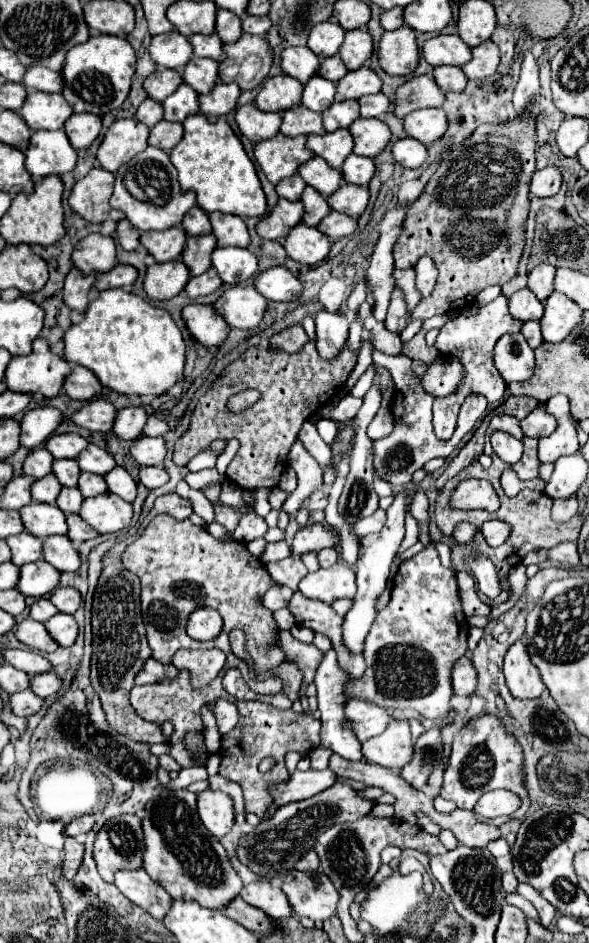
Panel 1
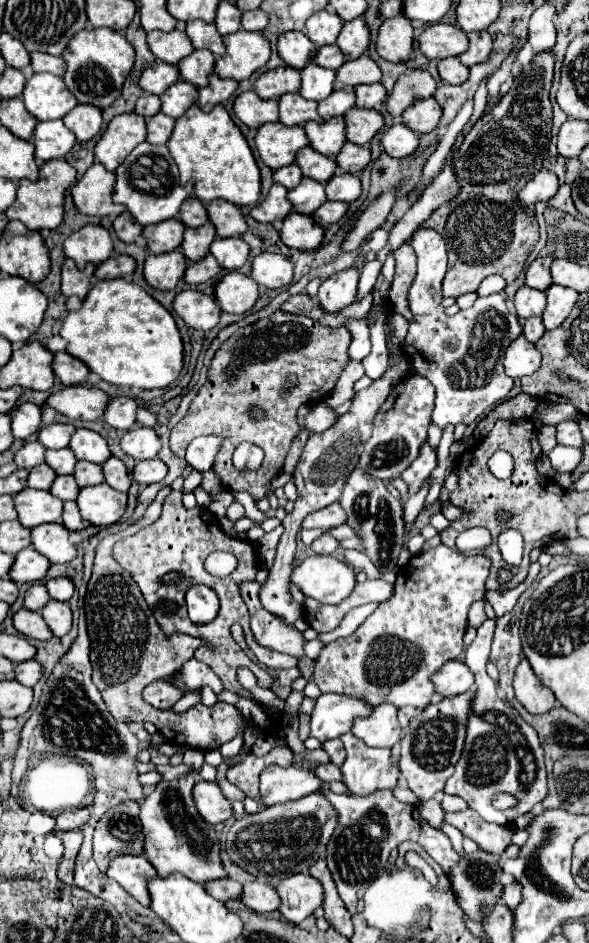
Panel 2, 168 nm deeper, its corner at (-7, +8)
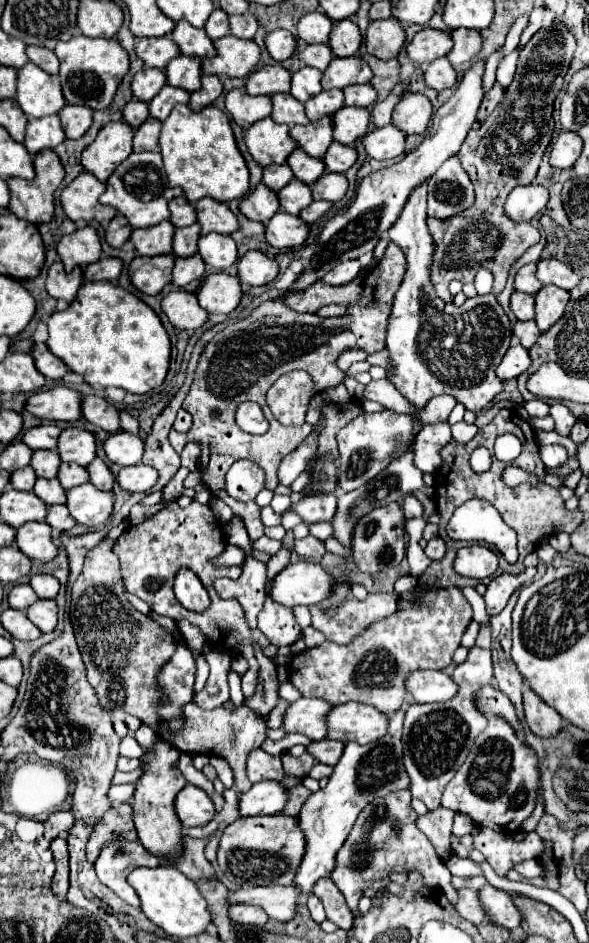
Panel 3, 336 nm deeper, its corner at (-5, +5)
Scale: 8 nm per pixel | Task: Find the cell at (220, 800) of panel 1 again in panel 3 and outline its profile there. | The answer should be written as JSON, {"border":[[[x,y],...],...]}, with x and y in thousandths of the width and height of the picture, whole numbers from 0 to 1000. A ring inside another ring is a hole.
{"border":[[[319,830],[299,845],[299,862],[312,877],[333,877],[357,873],[367,866],[367,856],[346,837]]]}

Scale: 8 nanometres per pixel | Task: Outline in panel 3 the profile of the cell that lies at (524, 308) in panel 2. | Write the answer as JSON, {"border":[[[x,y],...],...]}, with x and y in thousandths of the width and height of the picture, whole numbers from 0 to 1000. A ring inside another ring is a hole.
{"border":[[[873,309],[869,315],[866,315],[866,326],[869,326],[869,332],[876,334],[876,338],[883,340],[896,340],[896,338],[907,338],[910,330],[907,330],[907,315],[896,313],[896,311],[879,311]]]}

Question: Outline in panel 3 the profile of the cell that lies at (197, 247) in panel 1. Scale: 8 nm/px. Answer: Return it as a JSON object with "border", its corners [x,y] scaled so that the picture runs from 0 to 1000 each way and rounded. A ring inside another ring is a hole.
{"border":[[[329,236],[312,243],[299,243],[292,266],[299,273],[326,273],[336,268],[336,253],[340,253],[340,239]]]}

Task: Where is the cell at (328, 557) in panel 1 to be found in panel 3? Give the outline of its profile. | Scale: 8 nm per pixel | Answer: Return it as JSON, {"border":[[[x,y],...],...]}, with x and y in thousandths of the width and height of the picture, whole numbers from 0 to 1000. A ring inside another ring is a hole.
{"border":[[[523,567],[516,572],[503,572],[496,584],[503,584],[516,593],[547,593],[550,586],[553,586],[553,580],[550,580],[547,574],[540,574],[537,569]]]}

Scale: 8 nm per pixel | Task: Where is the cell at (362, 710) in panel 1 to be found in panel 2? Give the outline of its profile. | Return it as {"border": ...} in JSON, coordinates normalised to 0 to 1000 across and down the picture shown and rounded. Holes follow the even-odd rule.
{"border":[[[560,734],[543,736],[526,757],[526,774],[533,783],[553,787],[574,783],[577,778],[594,776],[601,761],[625,757],[628,757],[628,747],[618,742]]]}

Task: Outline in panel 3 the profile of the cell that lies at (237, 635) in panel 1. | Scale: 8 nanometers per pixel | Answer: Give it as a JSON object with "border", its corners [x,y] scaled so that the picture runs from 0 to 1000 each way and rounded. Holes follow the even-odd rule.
{"border":[[[431,684],[431,692],[441,705],[441,716],[438,716],[438,731],[428,741],[418,741],[414,748],[428,750],[431,754],[441,754],[445,758],[455,758],[469,745],[472,745],[472,714],[469,714],[469,703],[462,703],[455,697],[445,695],[445,688]]]}

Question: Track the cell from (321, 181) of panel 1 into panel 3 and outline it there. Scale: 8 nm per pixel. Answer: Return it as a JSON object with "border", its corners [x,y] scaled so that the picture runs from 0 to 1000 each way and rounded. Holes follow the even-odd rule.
{"border":[[[513,158],[496,160],[496,164],[489,166],[489,175],[496,177],[503,190],[509,190],[520,196],[537,194],[547,186],[550,186],[550,173],[543,169],[526,166],[523,162],[516,162]]]}

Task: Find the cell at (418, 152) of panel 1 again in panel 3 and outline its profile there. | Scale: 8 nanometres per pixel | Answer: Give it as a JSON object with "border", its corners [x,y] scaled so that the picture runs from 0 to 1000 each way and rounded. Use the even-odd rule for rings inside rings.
{"border":[[[655,133],[649,137],[625,141],[615,152],[632,169],[652,171],[652,169],[679,166],[686,162],[686,150],[689,150],[686,139],[679,139],[669,133]]]}

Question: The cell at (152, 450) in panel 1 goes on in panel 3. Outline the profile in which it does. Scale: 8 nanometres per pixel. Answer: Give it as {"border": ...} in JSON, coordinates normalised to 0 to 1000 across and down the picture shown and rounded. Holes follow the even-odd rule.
{"border":[[[204,457],[177,468],[180,485],[200,493],[234,493],[244,483],[244,468],[234,461]]]}

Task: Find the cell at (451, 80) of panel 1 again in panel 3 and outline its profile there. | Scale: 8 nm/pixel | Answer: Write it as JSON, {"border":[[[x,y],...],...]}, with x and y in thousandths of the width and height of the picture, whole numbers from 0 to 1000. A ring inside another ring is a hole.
{"border":[[[757,60],[750,63],[740,63],[727,69],[723,73],[723,90],[740,94],[740,97],[750,97],[750,94],[764,94],[774,90],[774,75],[767,73],[767,69],[761,67]]]}

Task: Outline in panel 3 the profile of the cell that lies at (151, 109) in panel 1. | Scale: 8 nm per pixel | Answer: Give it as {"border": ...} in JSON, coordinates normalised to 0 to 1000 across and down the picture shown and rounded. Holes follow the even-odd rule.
{"border":[[[224,105],[224,107],[211,113],[211,128],[221,130],[228,137],[238,135],[251,124],[255,124],[255,116],[251,116],[251,109],[248,109],[248,107]]]}

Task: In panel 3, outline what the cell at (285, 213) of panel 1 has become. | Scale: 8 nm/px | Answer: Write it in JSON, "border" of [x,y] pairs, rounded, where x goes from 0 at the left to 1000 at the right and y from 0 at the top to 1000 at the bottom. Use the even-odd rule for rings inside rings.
{"border":[[[441,194],[424,207],[418,207],[407,213],[407,224],[438,236],[455,236],[469,226],[472,226],[475,217],[472,217],[472,209],[465,203],[458,203],[455,198],[448,198],[448,194]]]}

